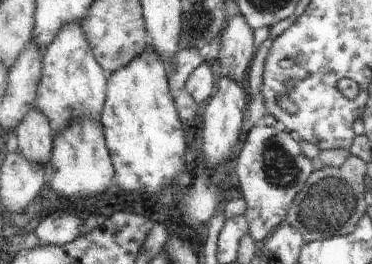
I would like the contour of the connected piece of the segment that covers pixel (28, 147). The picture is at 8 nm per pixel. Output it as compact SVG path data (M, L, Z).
M36 106L28 111L25 118L17 125L18 149L29 159L41 163L49 172L49 163L53 154L53 143L55 138L55 129L52 127L50 120L45 116L42 110Z

